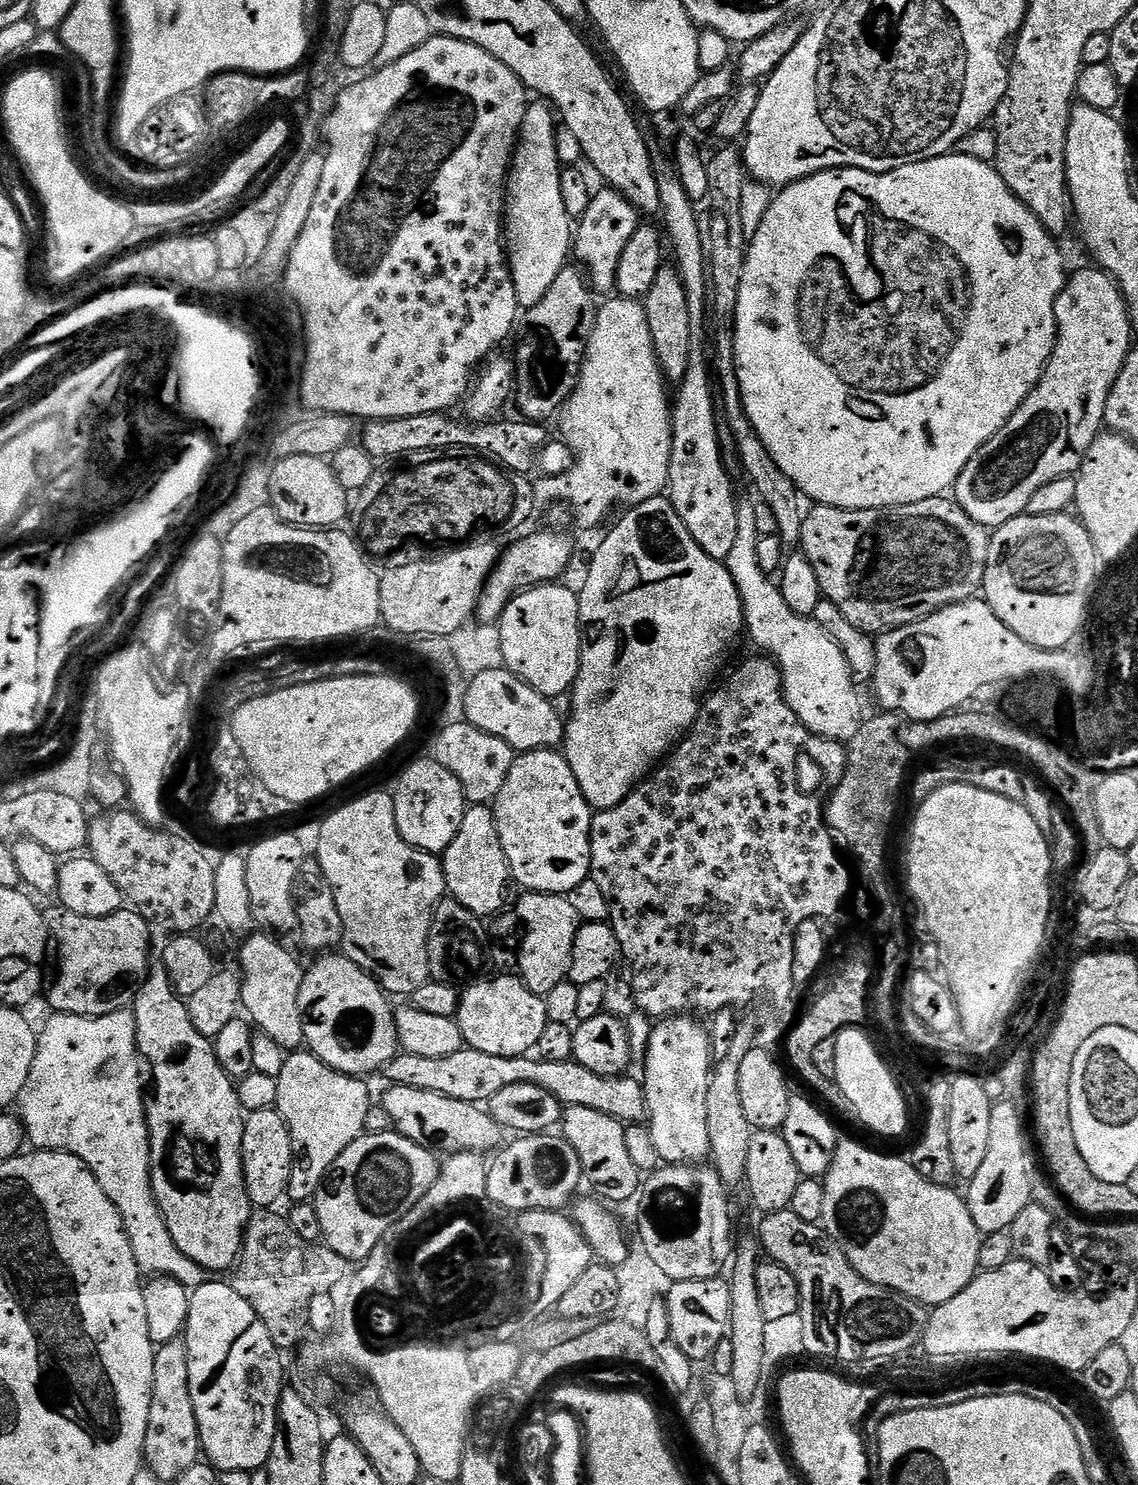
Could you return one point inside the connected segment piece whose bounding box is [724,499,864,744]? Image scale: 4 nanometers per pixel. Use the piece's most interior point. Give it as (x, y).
(818, 685)

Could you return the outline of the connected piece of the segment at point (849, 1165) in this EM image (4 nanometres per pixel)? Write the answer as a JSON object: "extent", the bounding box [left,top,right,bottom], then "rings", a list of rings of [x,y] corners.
{"extent":[822,1139,984,1306],"rings":[[[844,1139],[837,1143],[834,1162],[830,1166],[827,1176],[823,1177],[823,1181],[826,1190],[826,1210],[824,1211],[822,1227],[824,1231],[829,1232],[835,1238],[838,1246],[846,1254],[850,1266],[854,1266],[854,1270],[858,1270],[858,1274],[862,1274],[862,1278],[866,1278],[883,1288],[888,1288],[890,1291],[909,1296],[911,1300],[916,1300],[922,1305],[935,1306],[950,1302],[950,1299],[954,1298],[954,1294],[961,1292],[979,1273],[984,1236],[978,1230],[978,1226],[974,1224],[974,1218],[970,1215],[965,1197],[959,1196],[955,1192],[957,1190],[955,1187],[943,1188],[926,1178],[922,1178],[922,1174],[918,1174],[918,1170],[914,1170],[914,1166],[907,1159],[899,1160],[896,1156],[883,1156],[882,1153],[875,1152],[874,1149],[867,1148],[866,1145],[859,1144],[856,1140]]]}

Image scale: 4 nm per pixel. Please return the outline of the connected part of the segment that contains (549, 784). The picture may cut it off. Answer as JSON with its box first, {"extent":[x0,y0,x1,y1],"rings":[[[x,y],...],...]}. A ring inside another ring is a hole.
{"extent":[490,748,594,894],"rings":[[[539,748],[536,752],[521,752],[502,782],[496,799],[490,805],[496,825],[498,838],[502,838],[502,850],[506,850],[512,879],[528,892],[567,894],[578,886],[578,882],[589,879],[592,870],[592,817],[594,809],[582,794],[574,770],[570,770],[568,760],[559,751]]]}

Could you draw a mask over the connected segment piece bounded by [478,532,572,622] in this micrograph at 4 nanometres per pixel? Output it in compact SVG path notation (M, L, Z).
M532 532L521 540L503 549L493 569L484 582L484 591L478 601L478 616L484 622L499 621L504 608L517 592L536 588L540 584L551 584L561 579L560 575L572 560L572 540L564 532Z

